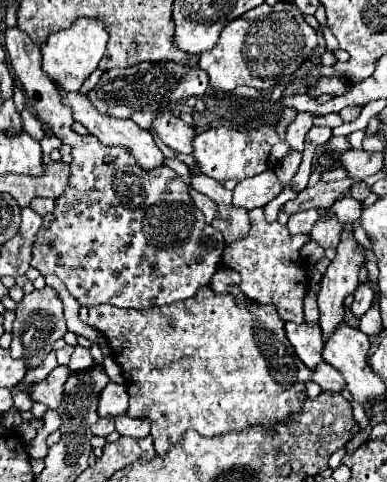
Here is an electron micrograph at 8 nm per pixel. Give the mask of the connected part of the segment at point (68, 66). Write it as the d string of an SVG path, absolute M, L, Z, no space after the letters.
M79 18L69 30L51 34L51 38L47 38L47 42L41 46L45 74L63 90L69 90L69 92L79 90L83 86L83 82L87 80L87 76L93 70L97 70L99 60L105 54L107 38L109 36L105 32L105 26L91 18Z

